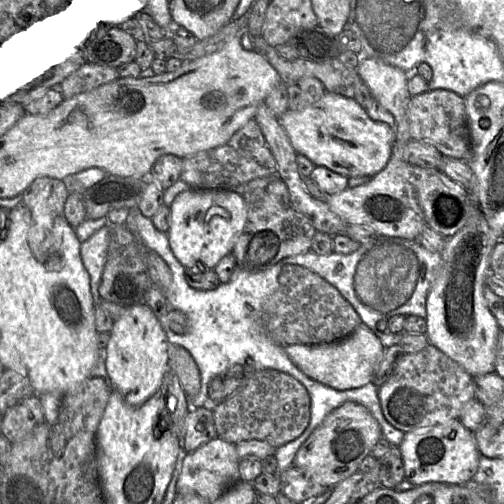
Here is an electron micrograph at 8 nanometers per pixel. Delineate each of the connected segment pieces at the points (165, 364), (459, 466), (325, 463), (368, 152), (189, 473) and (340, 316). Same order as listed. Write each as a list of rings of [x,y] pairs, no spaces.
[[[146,304],[125,307],[121,318],[114,322],[105,349],[105,363],[112,388],[118,390],[131,406],[140,406],[160,391],[163,377],[169,369],[169,341],[158,318]]]
[[[459,418],[406,433],[399,449],[402,453],[405,478],[412,485],[429,482],[445,485],[466,484],[476,474],[481,456],[473,433]]]
[[[347,401],[331,411],[305,440],[294,458],[293,465],[324,487],[332,488],[359,470],[361,461],[372,452],[381,436],[381,427],[371,412],[361,404]]]
[[[326,92],[315,104],[299,111],[288,109],[278,120],[296,153],[347,178],[371,179],[386,167],[392,155],[394,128],[372,120],[354,98]]]
[[[216,436],[193,452],[188,452],[184,457],[176,484],[177,494],[194,493],[209,503],[214,502],[228,488],[241,480],[240,460],[236,445]]]
[[[294,264],[282,268],[278,289],[265,300],[257,320],[259,329],[282,346],[331,344],[349,336],[360,324],[359,315],[334,286]]]

